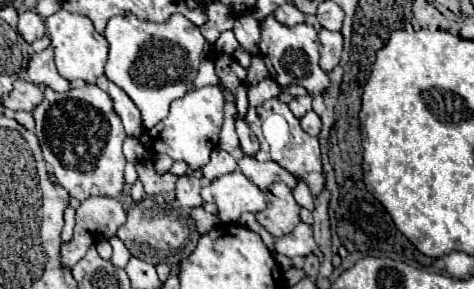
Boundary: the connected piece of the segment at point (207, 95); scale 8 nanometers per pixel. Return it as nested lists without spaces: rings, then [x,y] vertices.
[[[226,55],[226,67],[214,67],[216,75],[220,79],[218,85],[208,85],[202,89],[192,89],[182,99],[176,99],[170,105],[170,113],[164,121],[160,121],[154,129],[142,129],[140,141],[148,147],[152,147],[156,153],[166,153],[174,161],[186,161],[190,169],[200,169],[208,163],[210,151],[218,147],[218,135],[224,121],[224,91],[230,91],[236,95],[236,89],[246,83],[246,69],[238,65],[236,59],[228,59]]]

